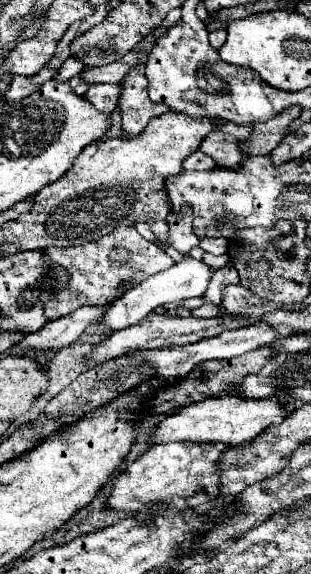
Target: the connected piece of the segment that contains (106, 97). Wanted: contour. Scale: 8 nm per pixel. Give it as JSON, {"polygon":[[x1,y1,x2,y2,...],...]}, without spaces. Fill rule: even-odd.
{"polygon":[[107,83,91,85,89,91,85,93,85,97,93,103,93,107,101,109,103,113,113,113,113,109,119,103,119,95,121,95,121,87,119,85,107,85]]}

